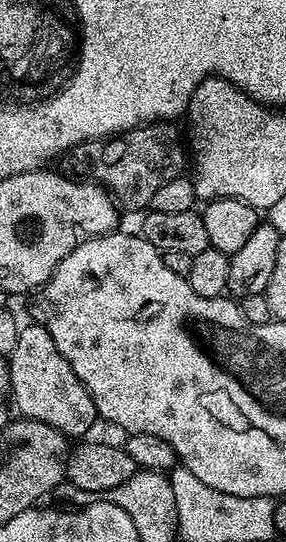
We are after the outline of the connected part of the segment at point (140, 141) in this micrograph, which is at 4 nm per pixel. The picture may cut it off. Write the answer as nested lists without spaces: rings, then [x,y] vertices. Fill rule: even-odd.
[[[150,123],[108,139],[84,141],[69,150],[67,160],[74,174],[88,175],[102,188],[108,189],[122,210],[144,210],[151,203],[155,191],[159,191],[163,183],[171,183],[171,179],[182,176],[184,169],[181,168],[184,165],[186,168],[187,149],[175,126],[173,123]]]

